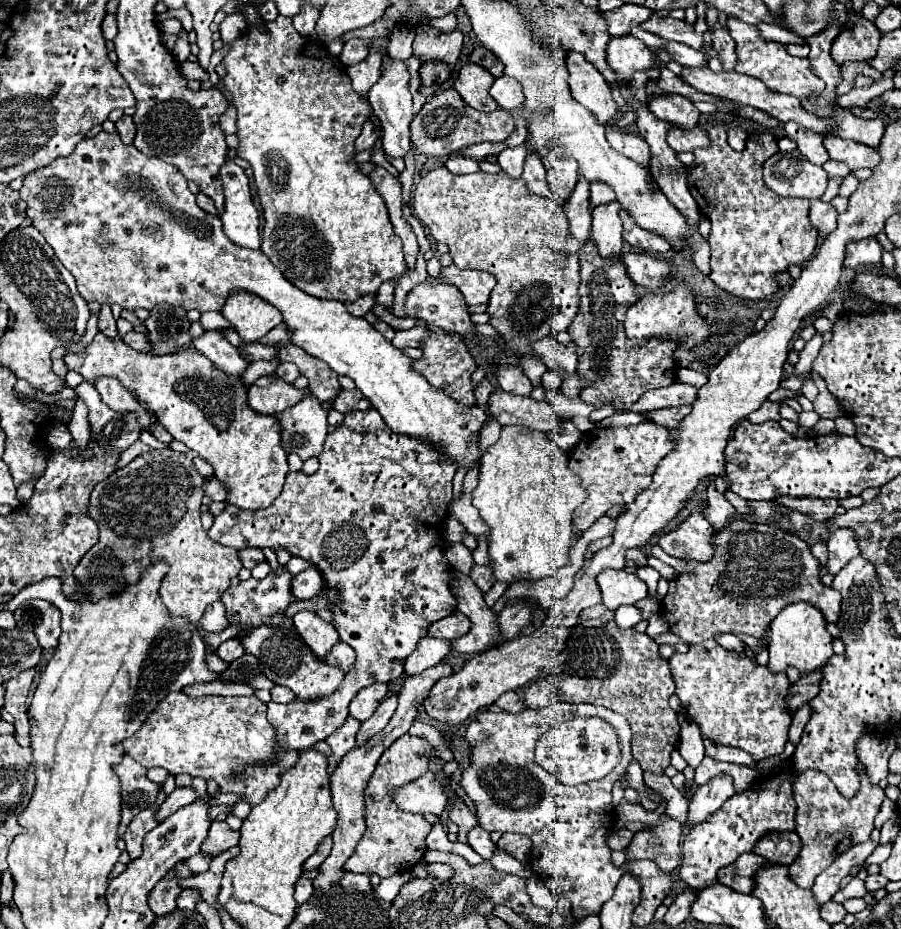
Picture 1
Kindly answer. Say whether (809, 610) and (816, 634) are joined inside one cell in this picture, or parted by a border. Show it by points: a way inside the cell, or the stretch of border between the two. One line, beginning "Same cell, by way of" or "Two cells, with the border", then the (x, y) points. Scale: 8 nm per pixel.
Same cell, by way of (815, 623)

